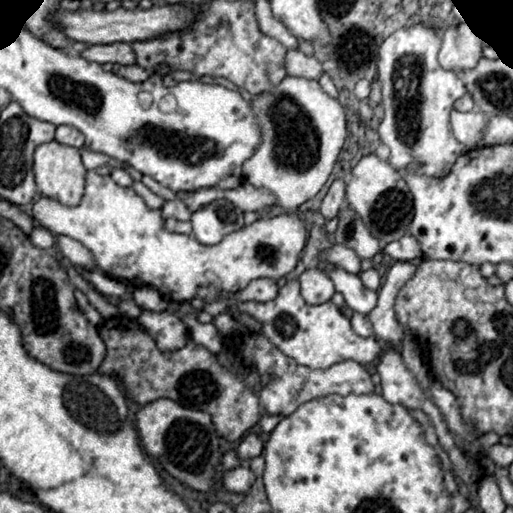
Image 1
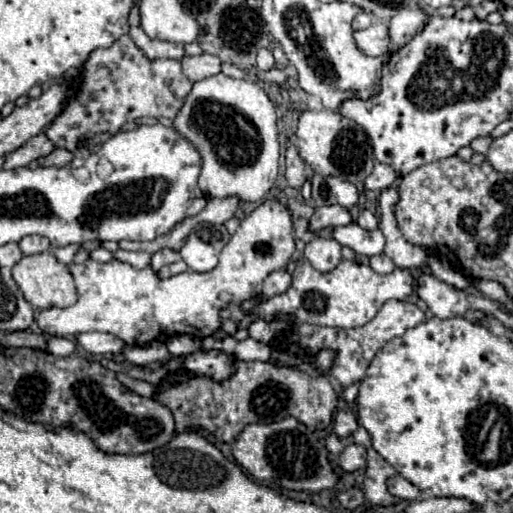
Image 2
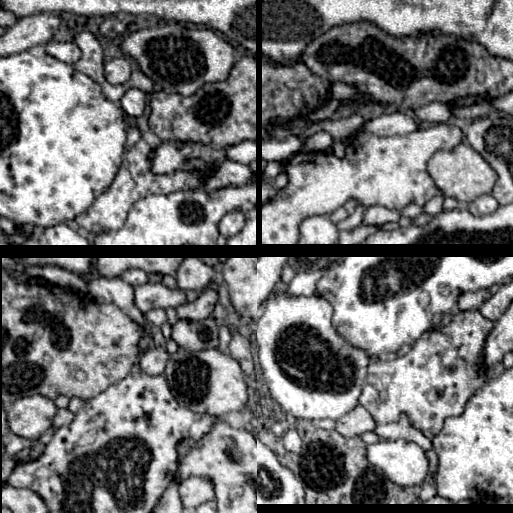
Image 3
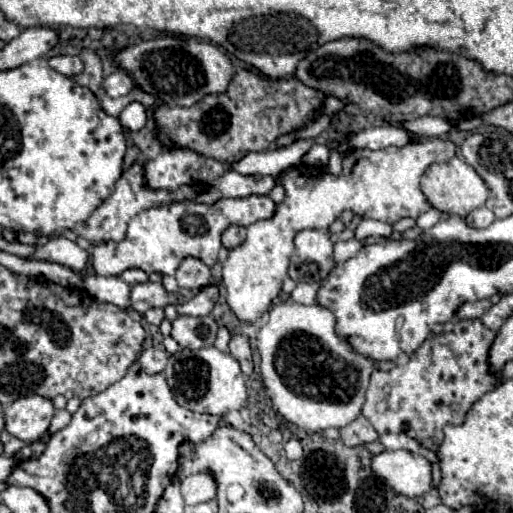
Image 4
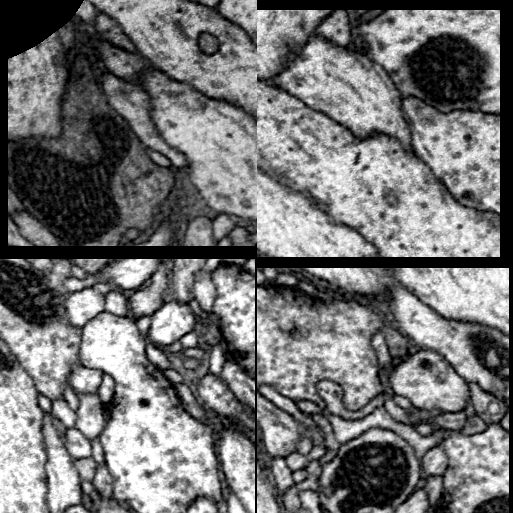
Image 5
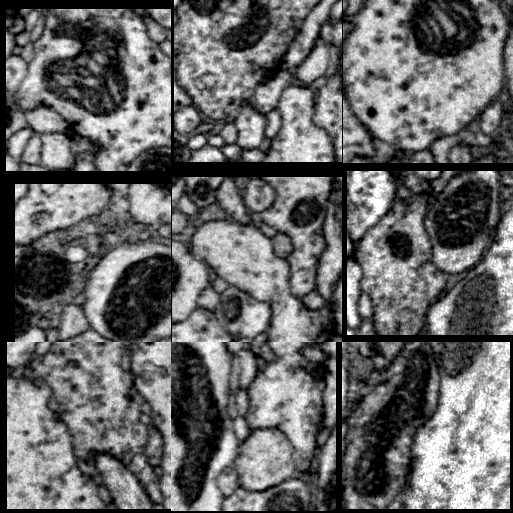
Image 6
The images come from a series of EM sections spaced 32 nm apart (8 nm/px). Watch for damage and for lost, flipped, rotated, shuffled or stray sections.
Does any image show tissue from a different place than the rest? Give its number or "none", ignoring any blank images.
5

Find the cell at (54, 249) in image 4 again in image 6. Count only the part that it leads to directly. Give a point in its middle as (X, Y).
(313, 67)

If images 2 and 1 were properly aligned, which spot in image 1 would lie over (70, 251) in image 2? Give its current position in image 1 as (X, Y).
(97, 159)

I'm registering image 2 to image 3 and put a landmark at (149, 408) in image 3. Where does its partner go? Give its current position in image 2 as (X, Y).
(395, 133)

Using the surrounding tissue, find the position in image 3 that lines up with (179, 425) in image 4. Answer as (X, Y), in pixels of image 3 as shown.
(180, 426)

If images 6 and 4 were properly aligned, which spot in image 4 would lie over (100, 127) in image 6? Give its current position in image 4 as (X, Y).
(166, 450)

